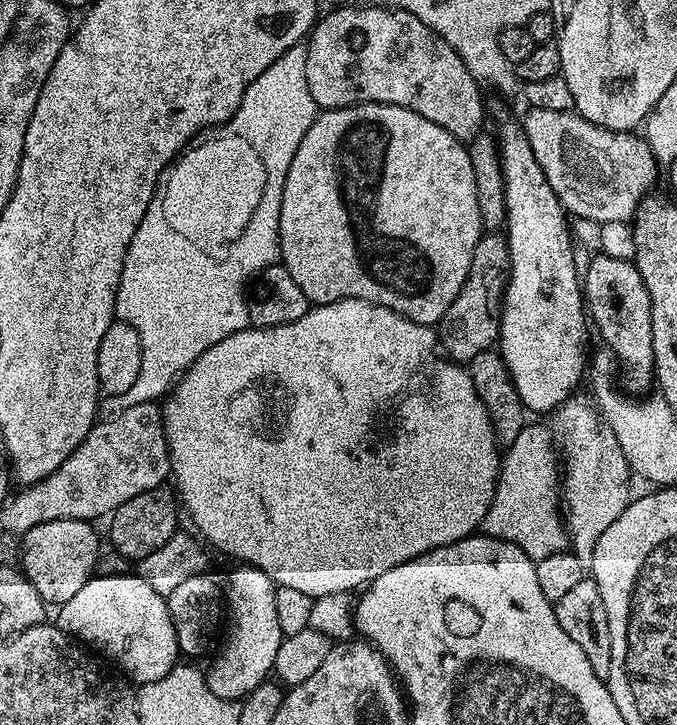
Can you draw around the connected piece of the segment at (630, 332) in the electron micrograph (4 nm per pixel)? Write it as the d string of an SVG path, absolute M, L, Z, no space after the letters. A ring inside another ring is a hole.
M596 254L589 262L588 269L583 269L582 291L587 319L604 339L603 347L616 357L619 371L623 379L624 376L627 379L624 381L627 391L632 394L647 393L648 383L651 385L654 380L654 346L650 322L652 307L642 282L642 274L638 274L635 263Z

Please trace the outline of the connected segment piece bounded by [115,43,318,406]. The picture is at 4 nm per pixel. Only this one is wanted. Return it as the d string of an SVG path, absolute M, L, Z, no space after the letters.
M303 43L290 46L286 54L282 54L250 86L246 86L246 94L242 94L242 102L238 110L224 124L218 124L214 128L207 129L200 133L171 164L165 168L160 175L160 180L156 184L156 193L152 196L150 206L138 226L134 230L134 238L126 250L126 258L122 266L122 278L118 282L116 291L116 314L115 319L124 320L134 330L138 330L138 342L142 342L142 367L138 369L138 379L126 390L128 396L124 394L124 400L128 404L138 406L142 402L156 402L169 395L170 389L177 379L184 375L187 368L210 346L218 346L222 338L230 338L230 334L238 334L244 328L249 327L248 306L249 297L244 297L244 287L248 284L251 276L259 277L265 268L277 263L280 259L280 231L278 222L280 221L280 207L282 206L282 190L286 182L286 170L290 170L290 162L294 158L294 150L298 150L298 142L310 130L310 126L316 121L318 109L314 98L310 98L310 86L306 86L306 54L307 47Z

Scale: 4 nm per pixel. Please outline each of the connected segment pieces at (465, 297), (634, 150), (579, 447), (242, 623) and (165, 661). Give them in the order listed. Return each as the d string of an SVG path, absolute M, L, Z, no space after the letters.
M500 234L481 235L470 258L466 282L438 325L438 344L447 359L467 365L474 354L489 351L500 339L500 305L504 302L504 285L508 282L508 241Z
M529 107L527 111L522 123L530 150L534 150L546 182L550 182L565 209L573 217L596 220L597 225L631 221L641 200L656 184L658 162L643 135L635 131L611 132L594 126L575 110L559 112Z
M573 395L555 409L554 436L562 453L562 519L567 529L567 543L573 554L580 560L588 562L592 559L598 538L602 538L602 533L618 518L618 514L626 510L630 499L628 493L630 469L626 462L626 454L622 454L622 446L618 446L618 438L614 438L612 431L605 426L595 403L587 395L584 395L585 397L580 395Z
M241 563L228 576L226 584L226 620L232 623L228 641L220 652L220 657L206 669L206 679L211 691L218 698L240 702L254 689L265 683L273 675L278 646L285 634L278 626L275 592L277 585L260 568Z
M131 574L131 576L100 575L93 575L92 579L86 582L86 586L82 586L82 590L78 590L74 598L70 598L70 602L59 605L57 612L60 613L54 617L56 627L62 629L68 636L83 642L89 649L97 653L105 652L113 660L111 663L129 681L137 685L154 683L165 678L166 674L170 674L172 668L178 664L176 656L181 655L167 599L137 574Z

